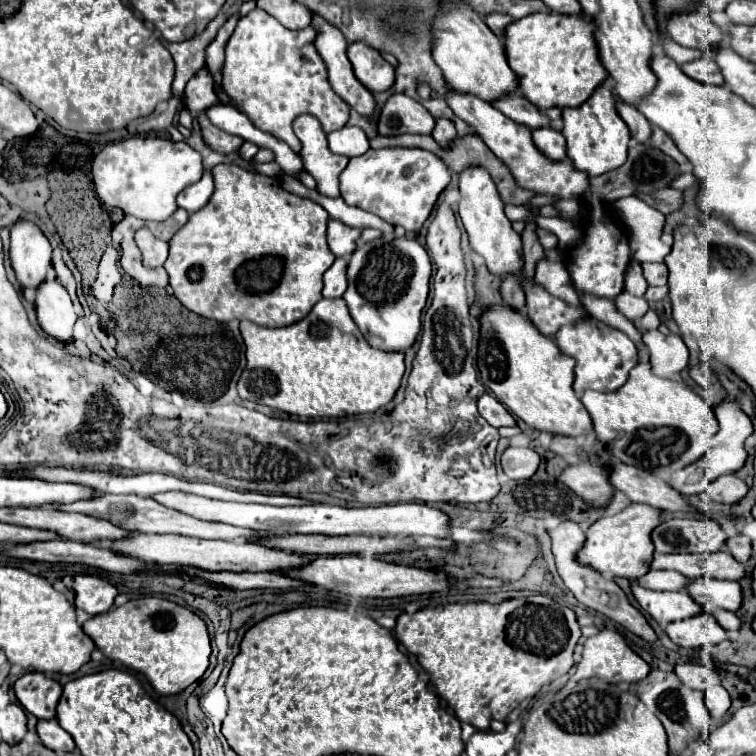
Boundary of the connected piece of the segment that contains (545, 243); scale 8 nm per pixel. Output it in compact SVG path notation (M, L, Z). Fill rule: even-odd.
M538 229L538 237L540 237L540 243L542 243L542 247L544 247L546 251L556 249L558 237L556 237L554 233L550 233L550 231L546 231L546 229Z

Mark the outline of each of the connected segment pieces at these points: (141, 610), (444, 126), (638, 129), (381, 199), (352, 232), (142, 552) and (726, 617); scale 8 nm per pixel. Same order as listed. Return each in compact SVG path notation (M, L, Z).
M162 597L132 599L122 607L90 617L82 629L108 659L142 673L158 695L182 693L208 669L210 637L206 623L188 607Z
M436 119L436 129L432 133L434 141L442 147L448 147L454 139L456 139L456 129L454 123L450 123L448 119Z
M618 103L618 113L620 117L626 121L626 125L630 127L630 133L632 137L638 141L638 143L648 143L650 141L650 135L652 135L652 129L650 129L650 123L644 115L640 115L638 109L634 107L628 107L624 103Z
M368 149L360 157L352 157L348 167L340 175L340 193L348 205L360 207L364 211L370 211L384 221L392 225L402 225L408 233L420 231L424 221L430 217L438 195L442 189L450 183L448 167L442 163L442 159L426 149Z
M330 219L330 223L328 223L328 245L336 257L352 255L358 239L360 239L360 229L354 229L354 227L348 227L336 219Z
M138 533L134 539L122 539L122 543L108 543L112 551L118 555L134 555L142 561L154 563L180 563L192 565L208 571L278 571L282 567L300 567L308 559L302 555L294 555L288 551L274 551L268 547L260 547L248 541L208 541L196 537L182 537L182 535L146 535Z
M716 609L714 611L714 615L716 615L716 621L726 629L726 631L738 631L740 629L740 619L738 619L738 615L736 613L732 613L732 611L724 611L724 609Z

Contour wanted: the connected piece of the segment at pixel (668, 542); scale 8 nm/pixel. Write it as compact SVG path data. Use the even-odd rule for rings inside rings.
M710 517L668 519L652 533L658 553L714 553L722 551L726 533Z

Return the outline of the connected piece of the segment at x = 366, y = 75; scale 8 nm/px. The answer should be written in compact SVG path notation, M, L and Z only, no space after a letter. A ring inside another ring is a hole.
M352 43L348 47L348 59L354 67L356 79L368 87L368 91L382 93L394 85L394 67L366 43Z

